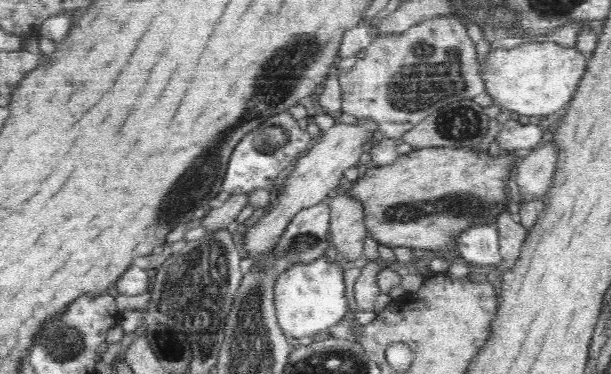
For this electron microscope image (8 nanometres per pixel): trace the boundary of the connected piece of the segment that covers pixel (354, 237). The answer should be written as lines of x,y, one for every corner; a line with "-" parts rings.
338,194
328,201
328,237
332,245
337,248
340,259
348,262
362,261
367,231
364,227
364,209
360,205
360,200

